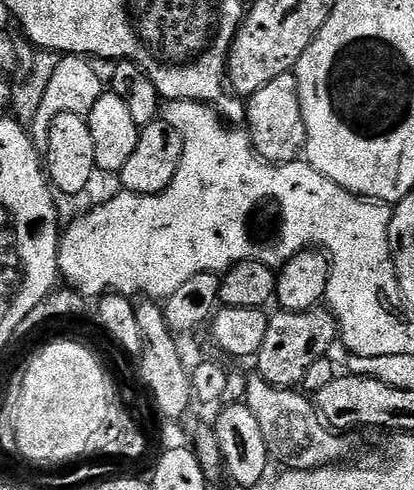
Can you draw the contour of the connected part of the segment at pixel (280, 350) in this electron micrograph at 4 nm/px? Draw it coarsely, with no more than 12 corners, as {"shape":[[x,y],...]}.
{"shape":[[327,309],[276,310],[257,374],[295,389],[337,343]]}

